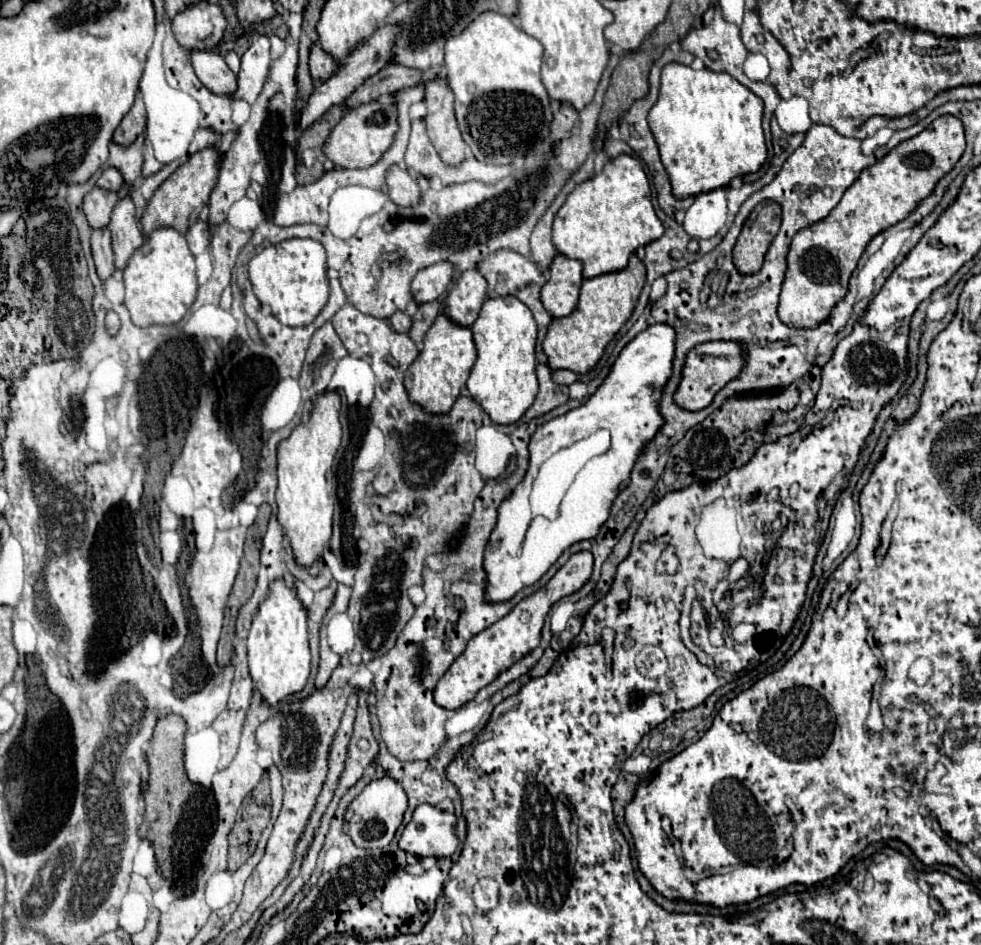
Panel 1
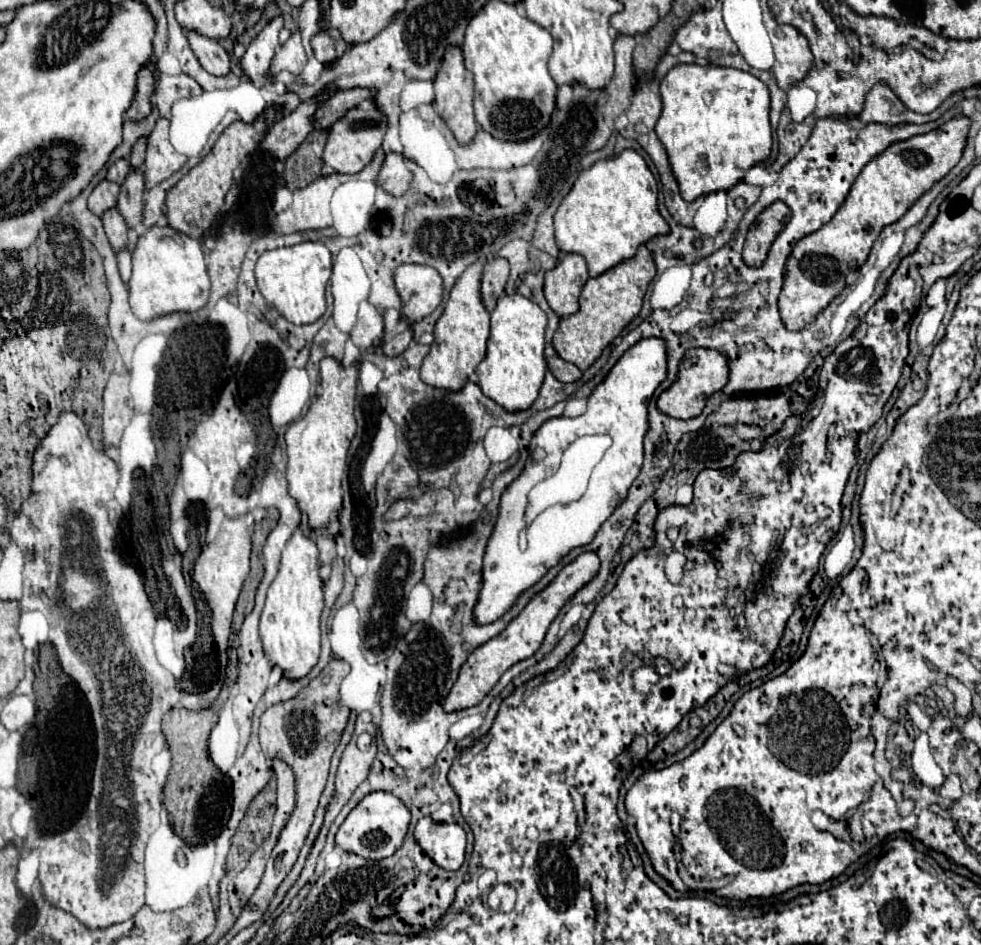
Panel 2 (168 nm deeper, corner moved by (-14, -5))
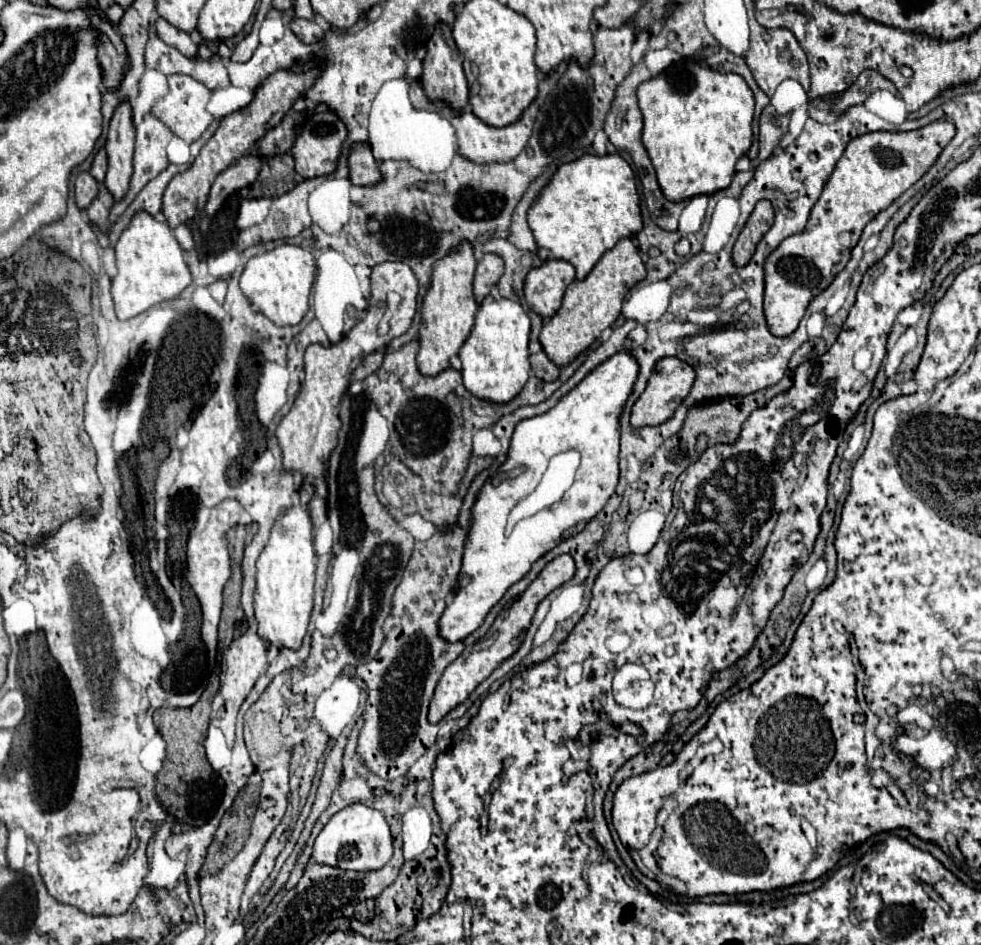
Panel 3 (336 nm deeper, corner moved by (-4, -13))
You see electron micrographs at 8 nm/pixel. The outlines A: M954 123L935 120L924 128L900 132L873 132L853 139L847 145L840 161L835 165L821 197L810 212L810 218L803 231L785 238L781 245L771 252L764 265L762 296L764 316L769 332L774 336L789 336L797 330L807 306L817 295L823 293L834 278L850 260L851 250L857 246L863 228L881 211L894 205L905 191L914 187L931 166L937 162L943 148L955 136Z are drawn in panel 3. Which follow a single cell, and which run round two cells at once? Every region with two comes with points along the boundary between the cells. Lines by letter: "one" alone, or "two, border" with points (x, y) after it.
A: one

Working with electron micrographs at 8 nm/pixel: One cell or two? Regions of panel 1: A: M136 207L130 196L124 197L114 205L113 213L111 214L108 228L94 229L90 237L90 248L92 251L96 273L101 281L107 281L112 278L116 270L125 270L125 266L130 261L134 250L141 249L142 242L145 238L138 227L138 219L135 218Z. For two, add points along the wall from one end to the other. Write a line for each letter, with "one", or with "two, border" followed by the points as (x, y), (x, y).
A: two, border (108, 227), (113, 263), (116, 269)

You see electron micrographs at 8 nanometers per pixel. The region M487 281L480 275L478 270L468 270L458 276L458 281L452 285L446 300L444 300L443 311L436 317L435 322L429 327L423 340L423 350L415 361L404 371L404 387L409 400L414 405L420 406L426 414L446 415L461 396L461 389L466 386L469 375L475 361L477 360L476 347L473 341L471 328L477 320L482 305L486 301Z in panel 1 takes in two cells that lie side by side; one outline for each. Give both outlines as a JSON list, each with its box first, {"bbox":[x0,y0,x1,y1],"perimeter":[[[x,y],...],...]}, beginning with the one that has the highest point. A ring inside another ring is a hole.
[{"bbox":[444,270,487,327],"perimeter":[[[478,270],[461,273],[446,295],[444,315],[459,326],[472,327],[486,301],[487,286]]]},{"bbox":[404,312,477,415],"perimeter":[[[440,312],[423,340],[423,350],[404,371],[404,387],[409,400],[426,414],[446,415],[461,396],[477,360],[471,328],[459,326]]]}]

